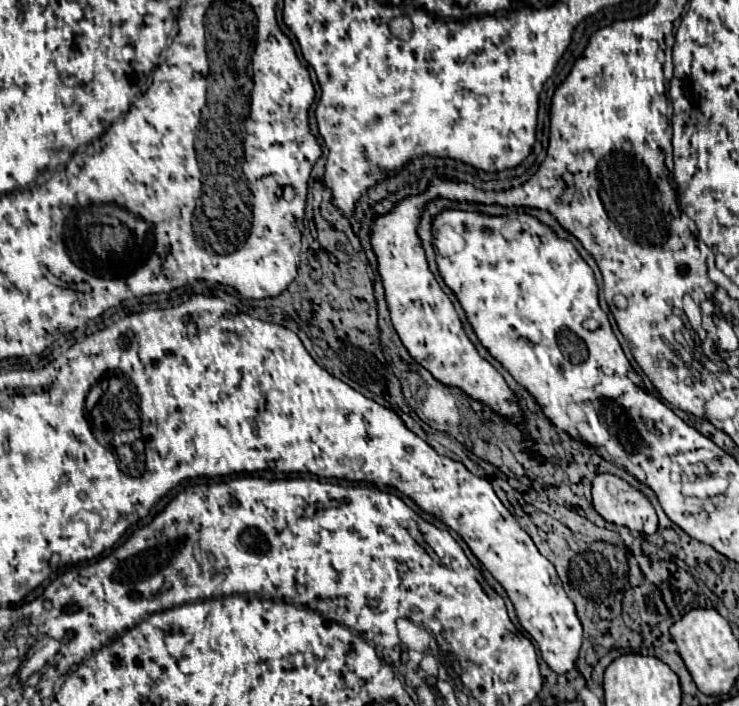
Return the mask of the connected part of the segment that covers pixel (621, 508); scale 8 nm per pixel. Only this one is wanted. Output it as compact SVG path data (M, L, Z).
M599 473L591 483L591 495L593 495L593 507L595 511L607 521L617 527L627 527L629 531L639 531L645 535L653 535L657 531L657 513L653 503L647 499L645 493L625 483L621 477L611 473Z

